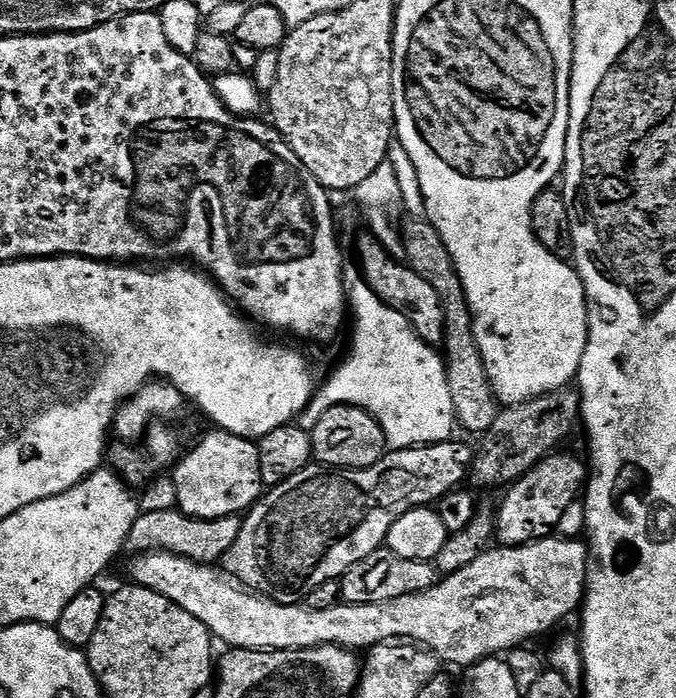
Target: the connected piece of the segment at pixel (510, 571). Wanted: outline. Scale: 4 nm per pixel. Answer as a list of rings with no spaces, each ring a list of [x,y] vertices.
[[[541,538],[530,544],[515,546],[492,546],[483,552],[470,566],[457,572],[447,573],[437,579],[430,590],[418,594],[406,594],[381,604],[333,603],[326,608],[305,608],[299,603],[279,604],[243,587],[227,584],[214,567],[204,562],[186,560],[169,552],[146,552],[135,557],[132,564],[133,585],[154,590],[170,602],[174,602],[186,614],[198,618],[217,641],[229,649],[250,648],[253,650],[298,650],[317,648],[319,644],[337,644],[349,650],[367,650],[375,644],[385,642],[411,642],[436,657],[437,661],[448,664],[471,666],[480,660],[499,657],[513,648],[527,645],[528,640],[548,632],[559,620],[564,620],[572,611],[577,611],[584,597],[588,547],[580,538]]]

